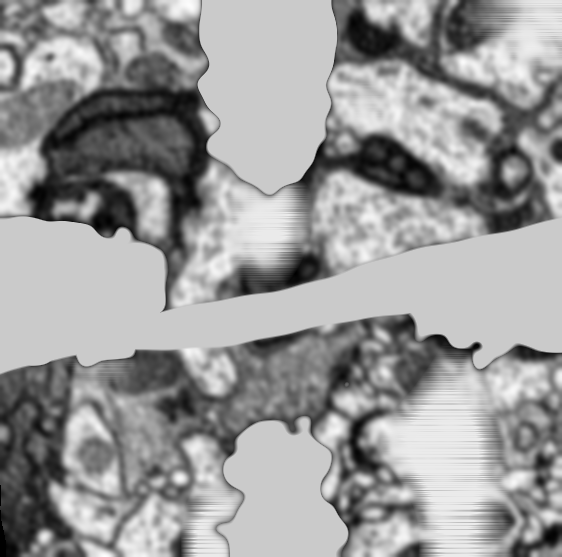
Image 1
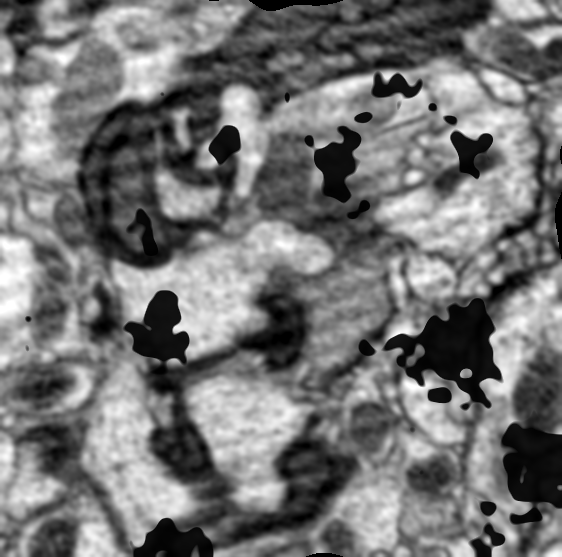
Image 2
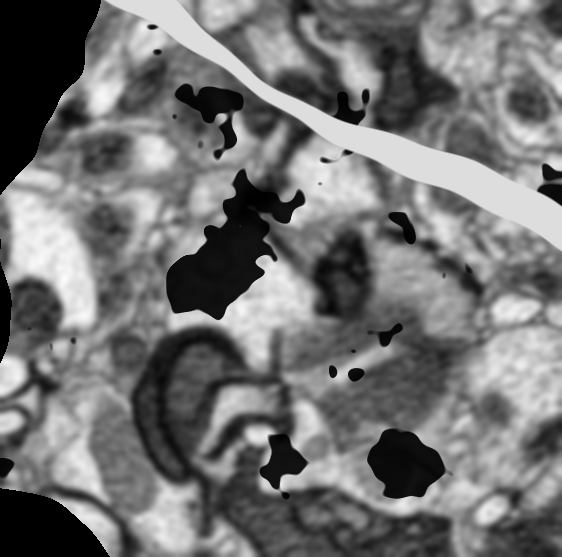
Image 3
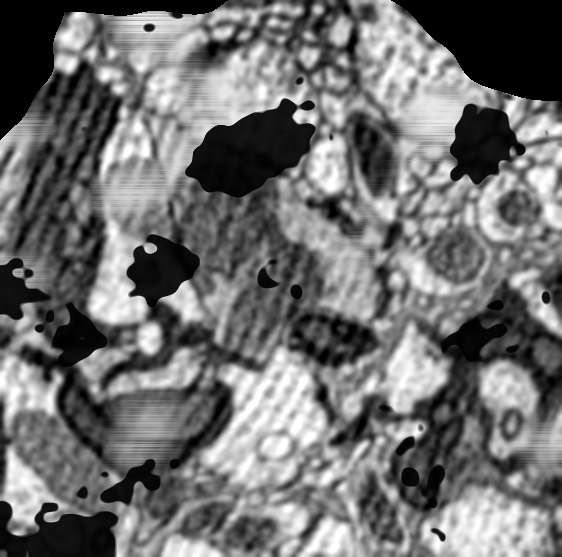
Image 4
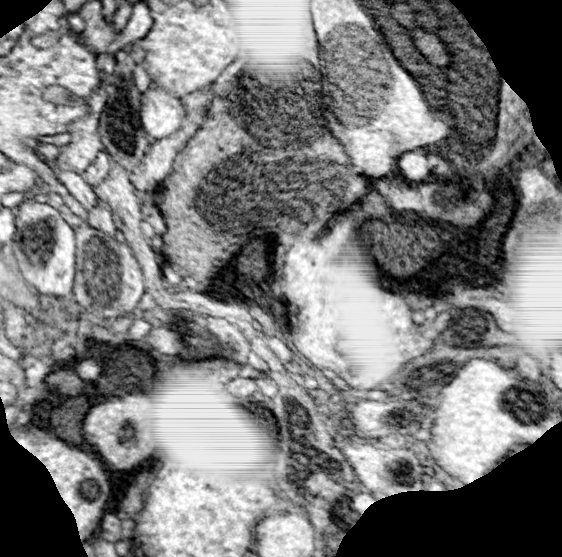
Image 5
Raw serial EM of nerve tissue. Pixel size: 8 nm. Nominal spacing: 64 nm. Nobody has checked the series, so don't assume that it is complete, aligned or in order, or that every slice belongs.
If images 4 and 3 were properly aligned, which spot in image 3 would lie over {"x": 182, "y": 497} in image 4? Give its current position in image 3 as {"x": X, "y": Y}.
{"x": 134, "y": 325}

